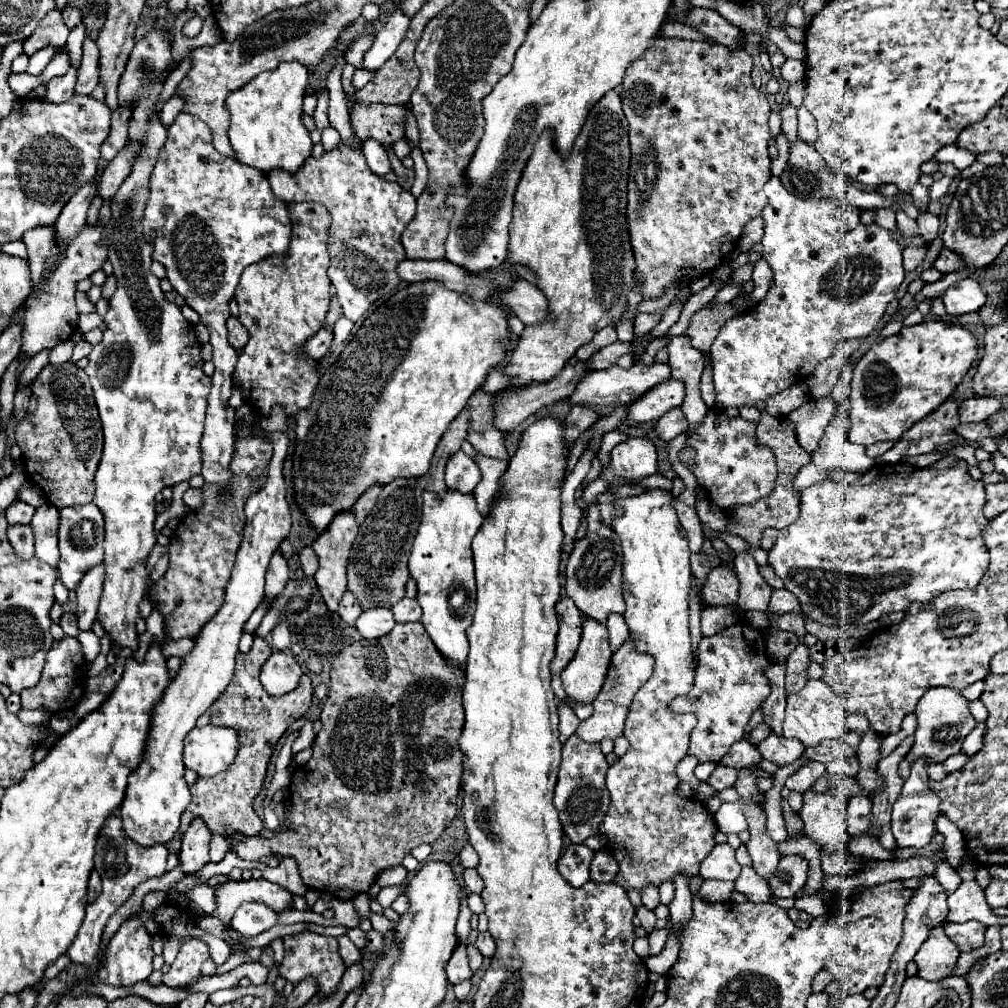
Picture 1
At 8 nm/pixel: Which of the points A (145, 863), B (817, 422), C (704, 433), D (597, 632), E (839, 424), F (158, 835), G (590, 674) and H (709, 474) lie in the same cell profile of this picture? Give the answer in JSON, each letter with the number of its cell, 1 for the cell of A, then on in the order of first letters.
{"A":1,"B":2,"C":3,"D":4,"E":5,"F":6,"G":4,"H":3}

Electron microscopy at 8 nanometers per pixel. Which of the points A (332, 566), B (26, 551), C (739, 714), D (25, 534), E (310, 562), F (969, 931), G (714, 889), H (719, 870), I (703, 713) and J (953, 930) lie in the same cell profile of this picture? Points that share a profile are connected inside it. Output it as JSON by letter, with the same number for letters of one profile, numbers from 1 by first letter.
{"A":1,"B":2,"C":3,"D":2,"E":4,"F":5,"G":6,"H":7,"I":3,"J":5}

